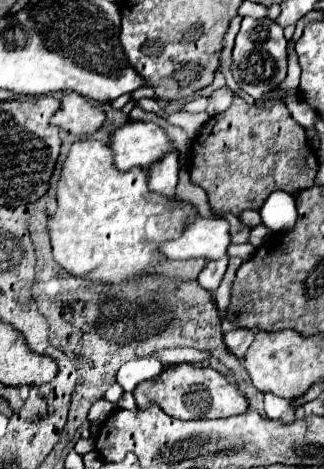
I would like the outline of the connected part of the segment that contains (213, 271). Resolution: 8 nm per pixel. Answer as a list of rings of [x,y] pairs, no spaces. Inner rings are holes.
[[[226,257],[220,259],[220,261],[208,261],[208,265],[206,265],[206,267],[202,269],[202,273],[198,275],[198,283],[200,283],[206,291],[214,293],[214,291],[218,289],[218,285],[220,285],[224,273],[226,273],[226,265],[228,265],[228,259],[226,259]]]

